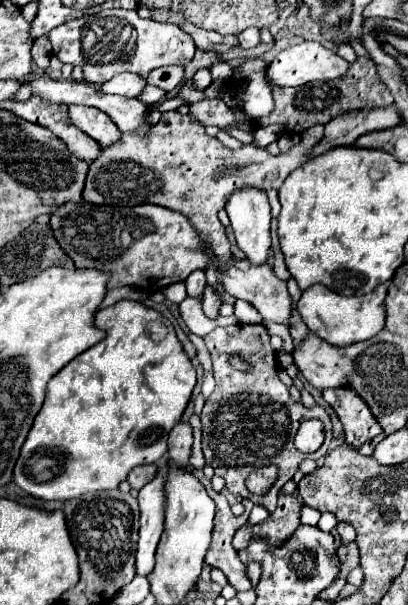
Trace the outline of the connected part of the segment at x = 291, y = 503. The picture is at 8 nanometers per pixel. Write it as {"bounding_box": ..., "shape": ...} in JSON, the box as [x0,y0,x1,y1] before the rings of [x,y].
{"bounding_box":[234,493,300,549],"shape":[[[278,493],[278,507],[272,515],[268,515],[266,521],[252,525],[252,527],[240,527],[234,535],[234,549],[246,549],[248,541],[252,537],[264,537],[270,545],[284,545],[288,537],[294,533],[294,529],[300,525],[300,501],[294,495]]]}

